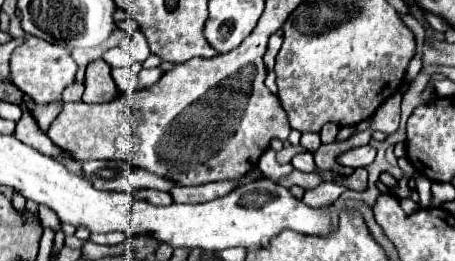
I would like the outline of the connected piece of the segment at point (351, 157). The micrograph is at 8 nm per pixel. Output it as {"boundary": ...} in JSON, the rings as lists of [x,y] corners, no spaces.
{"boundary":[[[364,145],[364,147],[354,147],[354,149],[340,153],[336,157],[336,163],[342,167],[358,169],[358,167],[368,167],[374,161],[374,157],[376,157],[376,149],[370,145]]]}

